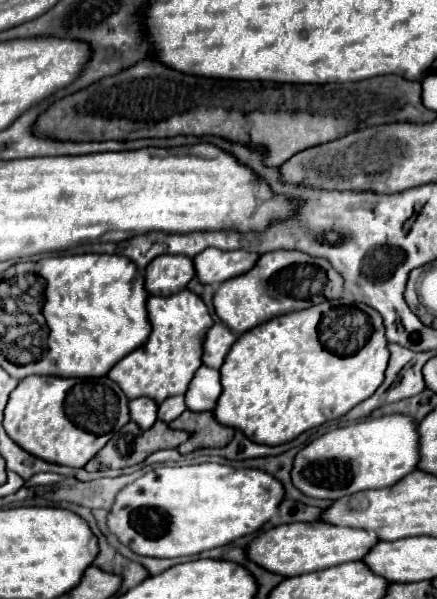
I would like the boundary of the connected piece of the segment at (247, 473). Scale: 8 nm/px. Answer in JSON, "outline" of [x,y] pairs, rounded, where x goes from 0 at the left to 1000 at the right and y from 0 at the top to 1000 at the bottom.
{"outline":[[[439,775],[439,778],[371,778],[293,808],[270,828],[247,858],[252,885],[279,908],[307,922],[357,932],[444,928],[467,918],[513,912],[549,895],[590,888],[636,851],[650,835],[650,811],[627,795],[581,781],[535,781],[517,775]]]}

